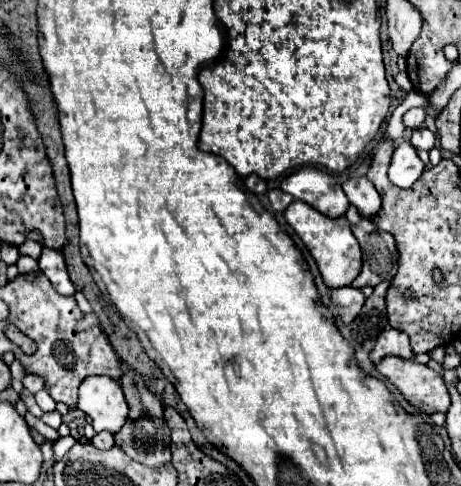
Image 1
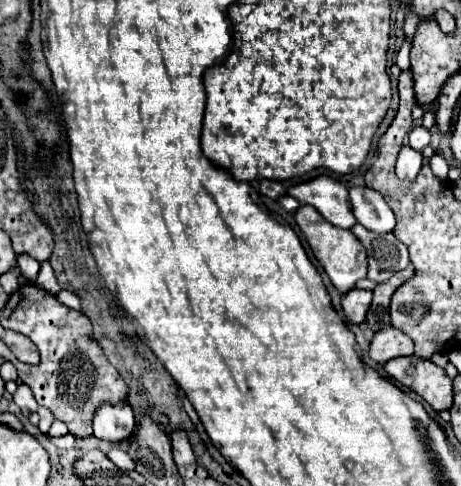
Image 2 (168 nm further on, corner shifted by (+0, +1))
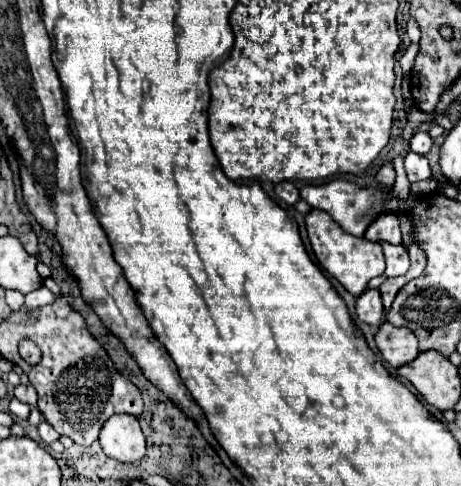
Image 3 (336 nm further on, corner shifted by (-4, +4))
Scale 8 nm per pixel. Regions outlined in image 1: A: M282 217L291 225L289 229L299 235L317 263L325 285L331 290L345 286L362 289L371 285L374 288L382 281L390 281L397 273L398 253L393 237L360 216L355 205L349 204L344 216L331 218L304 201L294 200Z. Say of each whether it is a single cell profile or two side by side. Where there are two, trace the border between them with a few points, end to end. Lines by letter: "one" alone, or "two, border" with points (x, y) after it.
A: two, border (343, 216), (348, 221), (361, 251), (360, 271), (352, 281), (352, 285)

